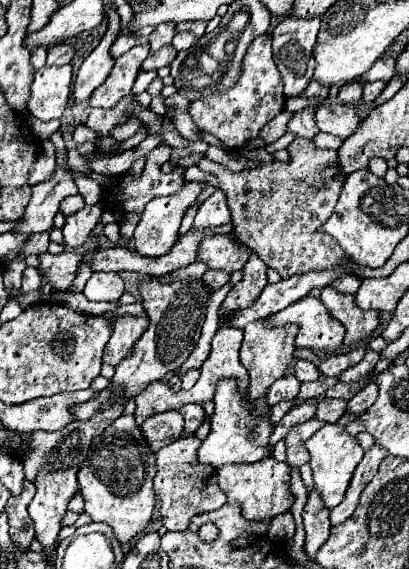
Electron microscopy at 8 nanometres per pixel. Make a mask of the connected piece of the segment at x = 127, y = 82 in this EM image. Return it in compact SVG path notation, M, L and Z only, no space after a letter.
M135 46L115 60L107 80L91 94L91 108L111 108L119 98L131 92L131 86L141 70L141 62L149 56L149 46Z

